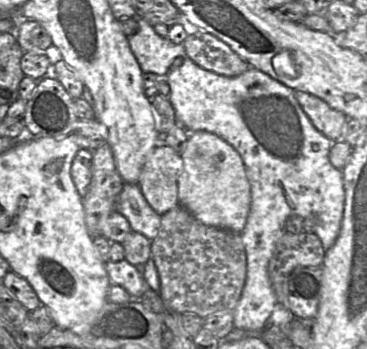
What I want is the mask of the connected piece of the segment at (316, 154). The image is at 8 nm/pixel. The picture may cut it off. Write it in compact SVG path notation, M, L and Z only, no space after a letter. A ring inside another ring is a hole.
M136 16L138 23L138 30L135 34L128 37L129 47L134 54L137 62L143 73L154 73L159 76L165 76L165 80L169 84L170 93L168 99L170 100L174 110L177 122L187 129L188 132L195 131L207 131L214 133L224 139L229 143L241 156L244 163L246 176L250 184L250 193L251 193L251 205L250 212L246 225L241 232L241 239L245 249L246 255L246 278L245 284L240 296L240 299L233 310L233 322L234 328L239 328L243 330L248 330L252 332L261 333L268 324L268 319L271 317L271 314L274 310L275 305L277 304L277 297L273 290L271 280L268 274L268 266L271 260L271 257L274 253L276 244L282 234L285 232L285 223L291 216L300 216L302 218L315 218L315 231L314 233L319 237L325 251L329 250L335 243L341 228L341 222L344 212L345 204L345 188L343 183L343 173L342 170L336 169L329 160L330 148L335 141L327 138L320 131L318 131L315 126L312 124L308 116L305 114L300 104L294 95L294 90L286 85L282 84L278 80L273 79L266 73L250 67L246 72L236 76L236 77L226 77L219 74L216 74L212 71L206 70L195 62L193 62L185 53L183 44L176 44L170 41L168 38L161 37L156 33L153 26L149 24L141 16Z

